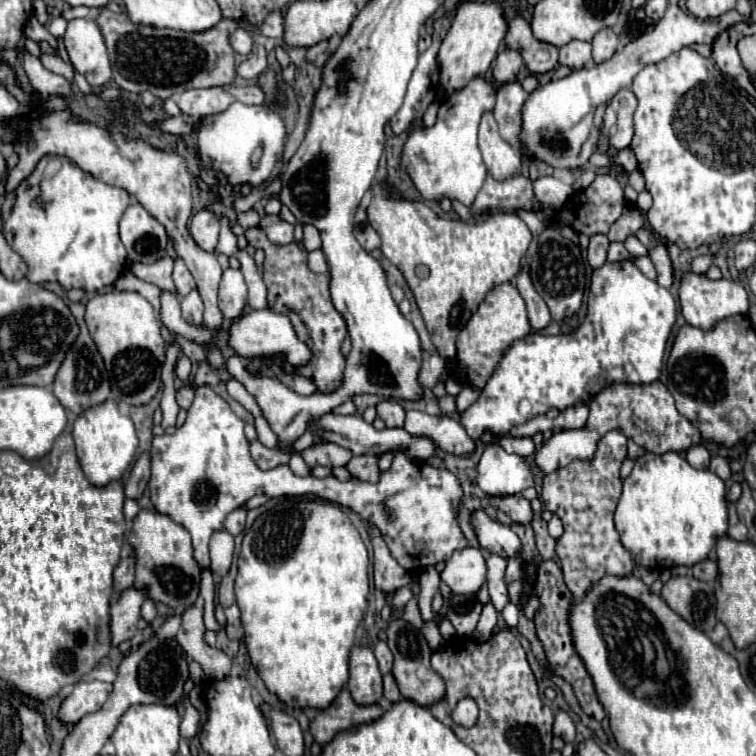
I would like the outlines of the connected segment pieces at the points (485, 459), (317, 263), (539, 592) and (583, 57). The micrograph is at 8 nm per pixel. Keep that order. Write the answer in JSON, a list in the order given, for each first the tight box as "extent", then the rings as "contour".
[{"extent":[477,445,533,495],"contour":[[[487,445],[477,463],[477,485],[487,495],[515,495],[533,487],[533,471],[525,459],[503,451],[499,445]]]},{"extent":[309,249,327,273],"contour":[[[321,249],[309,253],[309,269],[313,273],[327,273],[327,263],[325,263],[325,257],[323,257]]]},{"extent":[533,559,605,721],"contour":[[[549,559],[549,561],[541,561],[539,563],[539,569],[537,569],[537,579],[535,579],[535,585],[533,585],[533,593],[539,597],[539,603],[541,607],[535,611],[535,629],[537,629],[537,637],[539,641],[543,643],[543,649],[545,649],[545,655],[547,655],[547,663],[549,667],[553,669],[555,675],[563,677],[569,685],[573,685],[573,691],[575,691],[575,697],[583,709],[585,715],[597,719],[597,721],[603,721],[605,717],[605,711],[595,695],[595,687],[593,687],[593,681],[583,665],[583,661],[579,659],[577,651],[573,649],[573,643],[571,643],[571,635],[569,635],[569,625],[567,625],[567,611],[573,603],[573,595],[571,591],[565,587],[563,583],[563,573],[561,573],[561,567]]]},{"extent":[559,41,591,69],"contour":[[[571,41],[559,49],[559,63],[581,69],[591,61],[591,43],[585,41]]]}]

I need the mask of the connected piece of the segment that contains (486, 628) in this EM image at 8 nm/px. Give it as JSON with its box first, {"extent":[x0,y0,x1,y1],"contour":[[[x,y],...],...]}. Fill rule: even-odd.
{"extent":[473,601,497,641],"contour":[[[489,601],[489,603],[485,603],[485,607],[483,607],[483,613],[481,613],[481,619],[479,619],[479,623],[477,623],[477,629],[475,629],[473,637],[475,637],[477,641],[487,641],[487,639],[491,637],[491,631],[493,631],[495,625],[497,625],[497,611],[495,611],[495,607],[493,607],[491,601]]]}

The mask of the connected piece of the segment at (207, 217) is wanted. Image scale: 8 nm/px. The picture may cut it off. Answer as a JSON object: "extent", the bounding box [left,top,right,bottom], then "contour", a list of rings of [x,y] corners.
{"extent":[189,209,219,251],"contour":[[[203,209],[197,215],[193,215],[191,225],[189,225],[189,233],[195,239],[195,243],[203,249],[203,251],[213,251],[217,245],[217,237],[219,237],[219,219],[217,215],[213,215],[211,211]]]}

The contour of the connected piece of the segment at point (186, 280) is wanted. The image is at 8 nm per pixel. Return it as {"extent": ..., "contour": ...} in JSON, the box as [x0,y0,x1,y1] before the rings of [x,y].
{"extent":[173,259,195,297],"contour":[[[175,259],[173,281],[175,281],[175,287],[177,287],[177,295],[179,295],[179,297],[185,297],[191,289],[195,289],[195,279],[191,277],[189,269],[183,265],[181,259]]]}

